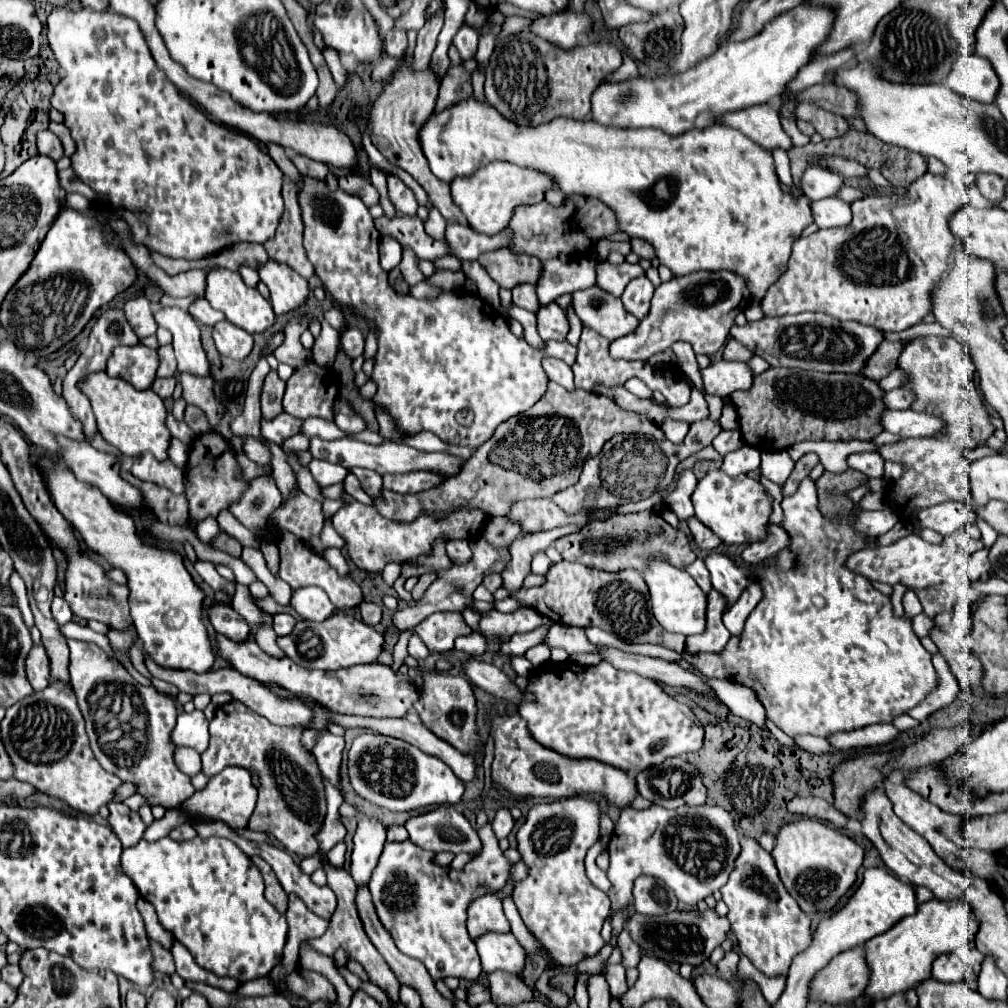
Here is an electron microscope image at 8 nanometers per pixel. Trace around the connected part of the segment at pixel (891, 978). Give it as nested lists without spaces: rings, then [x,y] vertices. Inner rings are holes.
[[[928,900],[918,904],[918,912],[914,916],[902,918],[890,932],[868,940],[866,960],[870,966],[870,984],[866,988],[866,996],[872,1000],[888,998],[898,992],[906,992],[908,988],[920,984],[930,978],[930,968],[936,956],[950,954],[954,948],[972,944],[978,932],[978,918],[966,900]]]

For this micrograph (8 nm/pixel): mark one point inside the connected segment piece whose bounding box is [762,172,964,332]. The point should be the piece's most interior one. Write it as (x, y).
(882, 269)

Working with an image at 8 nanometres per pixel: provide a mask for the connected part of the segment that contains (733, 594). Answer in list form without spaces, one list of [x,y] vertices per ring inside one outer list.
[[[718,552],[708,554],[704,558],[704,562],[706,562],[706,568],[710,572],[710,580],[712,580],[714,590],[722,592],[722,596],[726,598],[726,610],[724,612],[728,612],[730,606],[746,590],[746,586],[756,580],[754,572],[752,572],[752,568],[740,568],[740,566],[732,564],[728,560],[728,556],[718,554]]]

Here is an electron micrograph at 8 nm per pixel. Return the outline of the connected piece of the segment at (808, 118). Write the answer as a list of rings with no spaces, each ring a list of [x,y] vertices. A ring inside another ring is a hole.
[[[806,102],[798,104],[796,110],[794,110],[794,116],[796,116],[796,120],[810,122],[820,136],[828,134],[828,136],[822,136],[822,138],[834,138],[834,134],[842,136],[848,130],[848,124],[842,116],[824,112],[822,108],[818,108],[814,104],[806,104]]]

